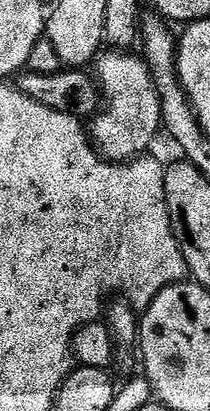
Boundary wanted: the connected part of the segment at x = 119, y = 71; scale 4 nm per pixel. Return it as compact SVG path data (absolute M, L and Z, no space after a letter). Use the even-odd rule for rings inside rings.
M107 51L97 61L101 108L90 122L89 136L99 155L107 161L134 161L150 150L147 148L163 129L163 108L151 68L142 56L135 55L131 51Z

